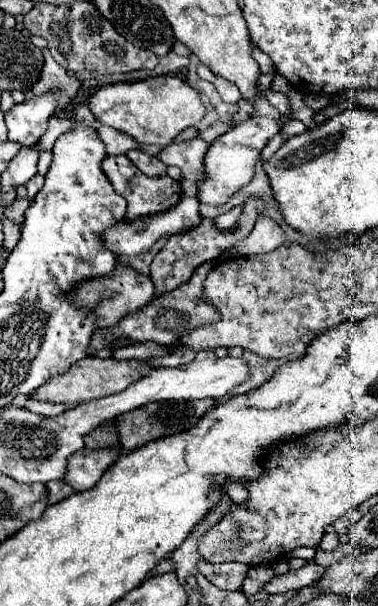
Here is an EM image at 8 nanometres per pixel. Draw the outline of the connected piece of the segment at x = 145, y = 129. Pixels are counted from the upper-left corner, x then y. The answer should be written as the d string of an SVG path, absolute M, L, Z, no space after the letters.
M173 75L151 77L135 83L113 83L97 89L87 101L93 117L139 143L169 145L183 129L203 119L205 107L199 93L183 79Z

